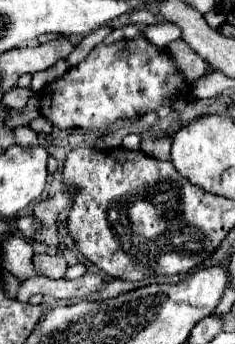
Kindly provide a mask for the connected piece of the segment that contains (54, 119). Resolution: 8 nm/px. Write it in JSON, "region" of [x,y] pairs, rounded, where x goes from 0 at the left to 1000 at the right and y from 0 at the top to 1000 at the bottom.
{"region":[[[528,113],[477,131],[409,131],[383,160],[255,230],[179,259],[170,328],[238,375],[426,375],[502,346],[579,346],[638,317],[672,317],[698,282],[740,282],[706,224],[757,218],[706,142],[672,142],[604,113]]]}

